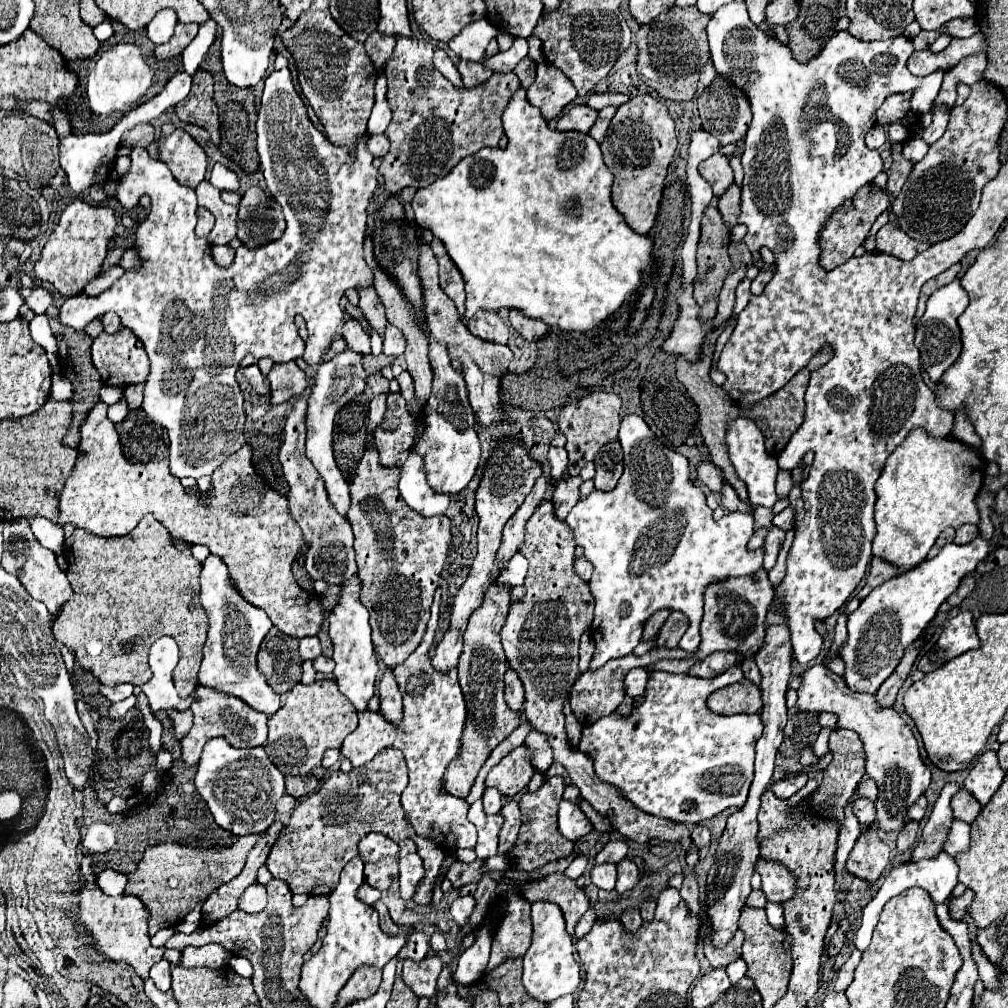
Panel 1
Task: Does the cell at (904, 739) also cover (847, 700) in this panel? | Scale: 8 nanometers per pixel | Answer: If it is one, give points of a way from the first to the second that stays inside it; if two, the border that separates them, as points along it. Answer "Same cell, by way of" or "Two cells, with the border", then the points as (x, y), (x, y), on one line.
Same cell, by way of (886, 737)

